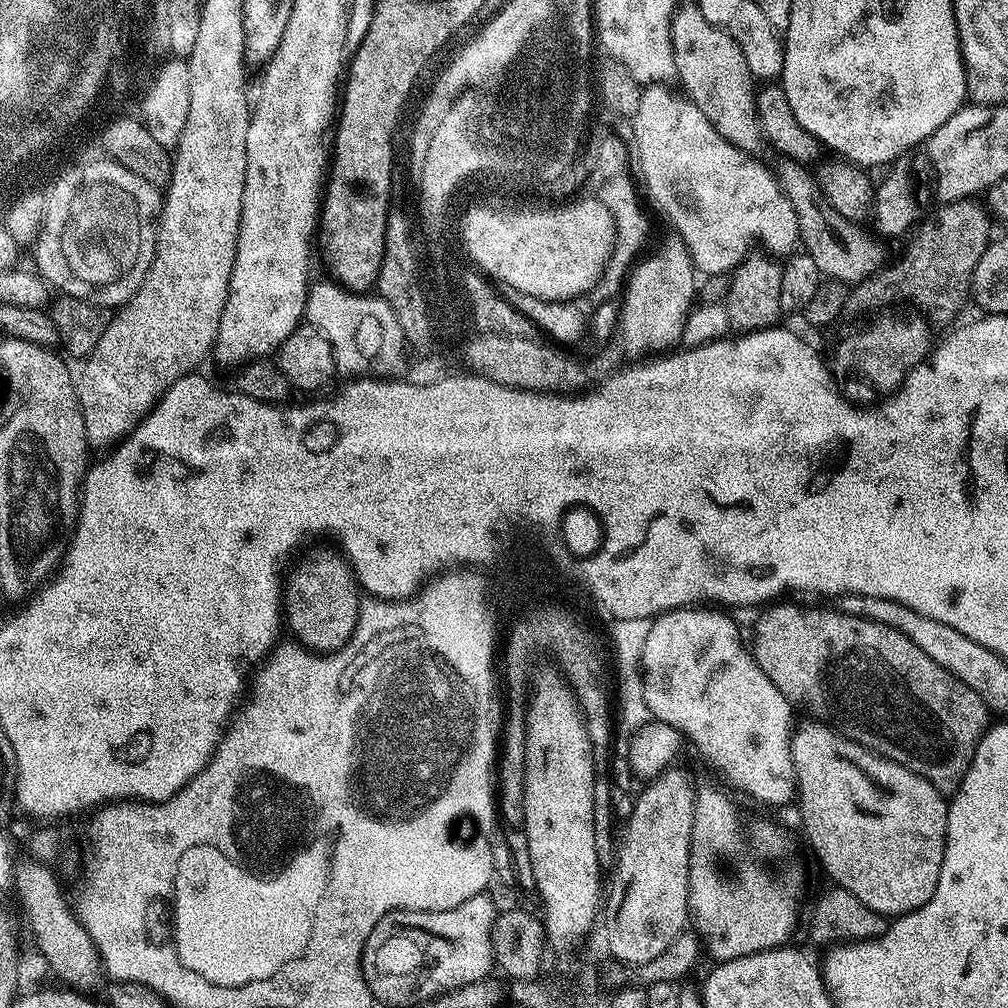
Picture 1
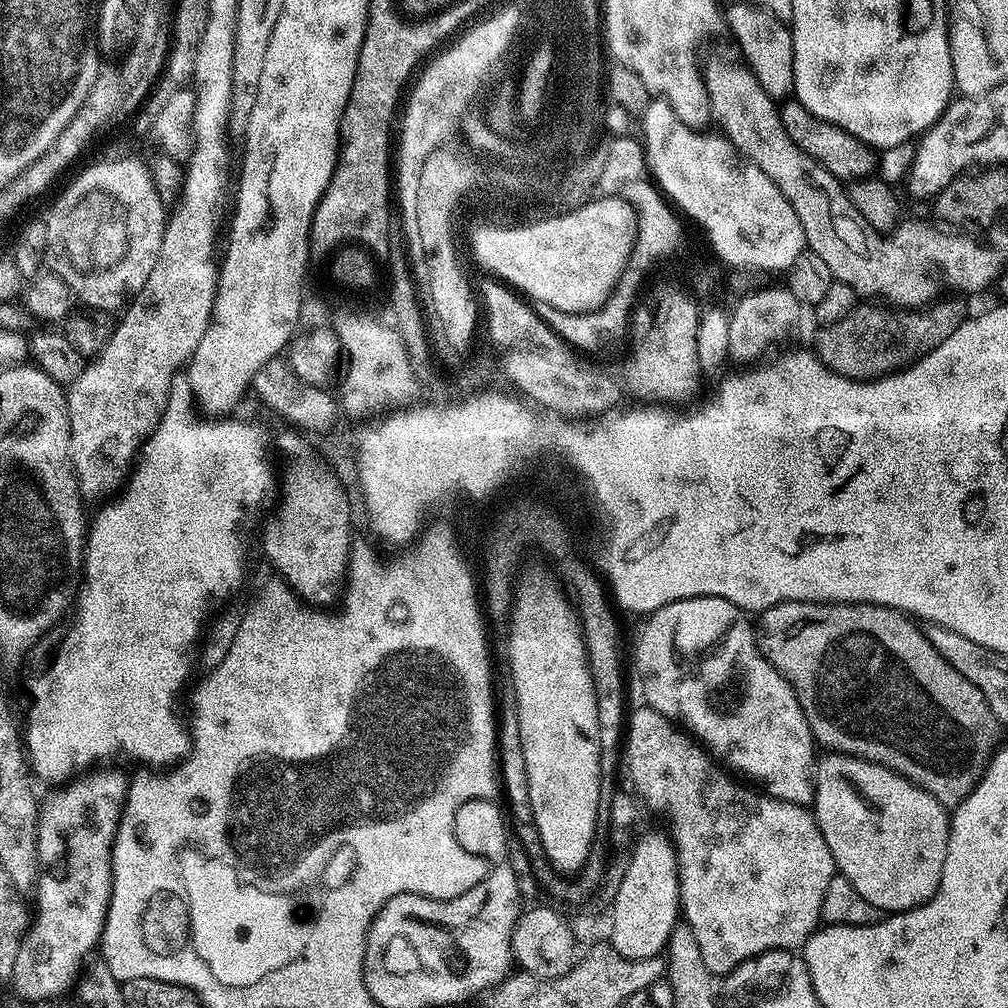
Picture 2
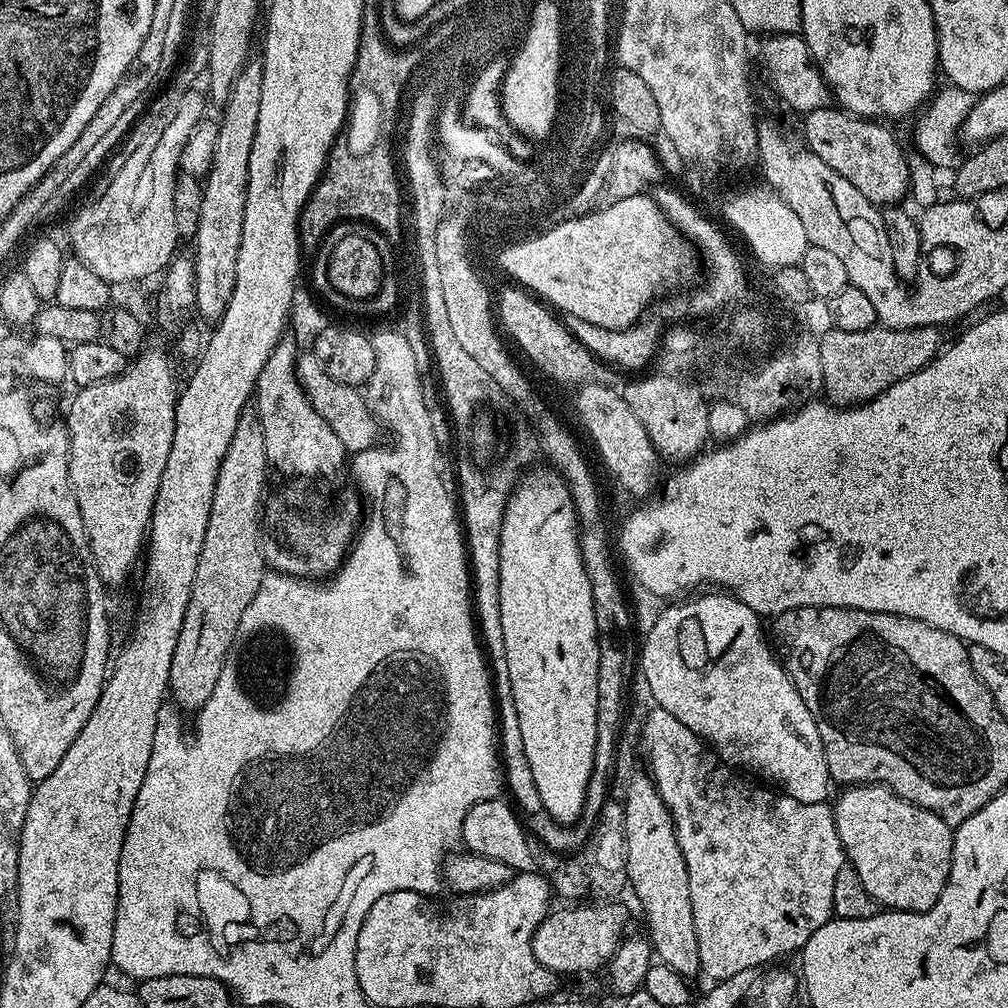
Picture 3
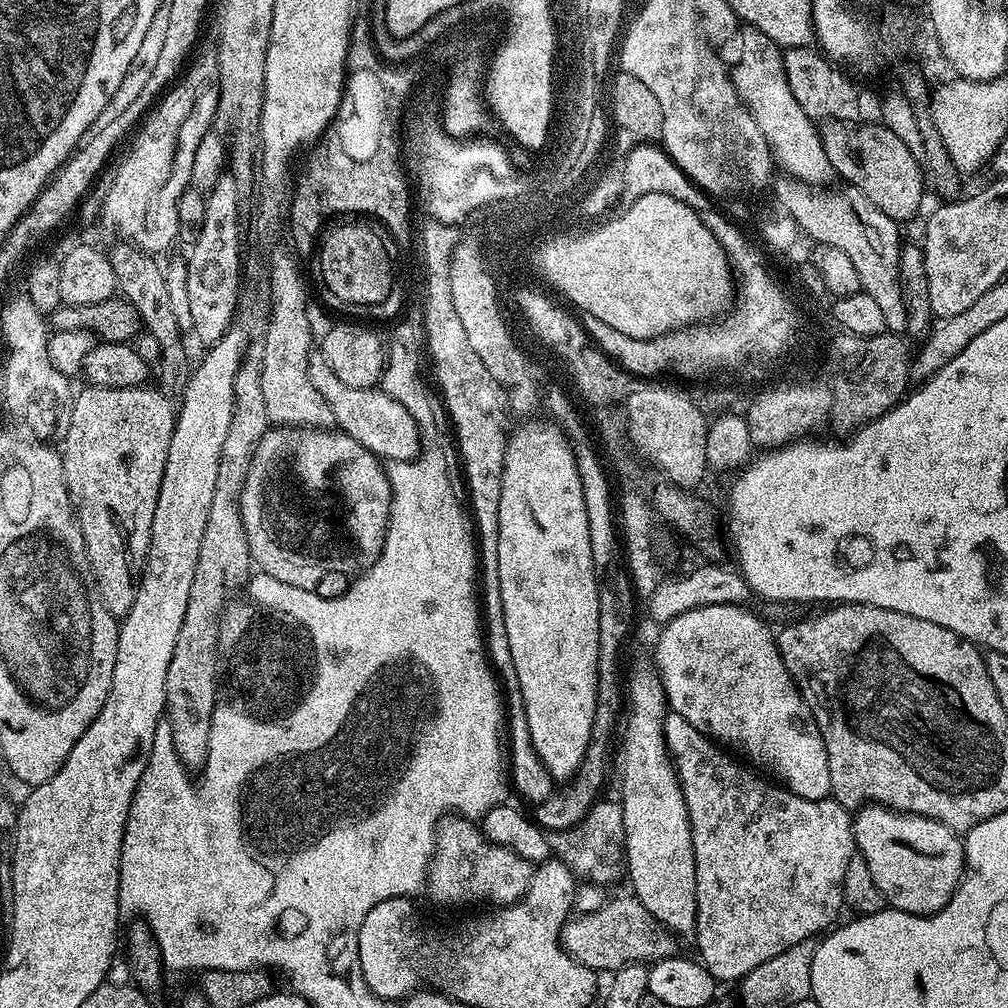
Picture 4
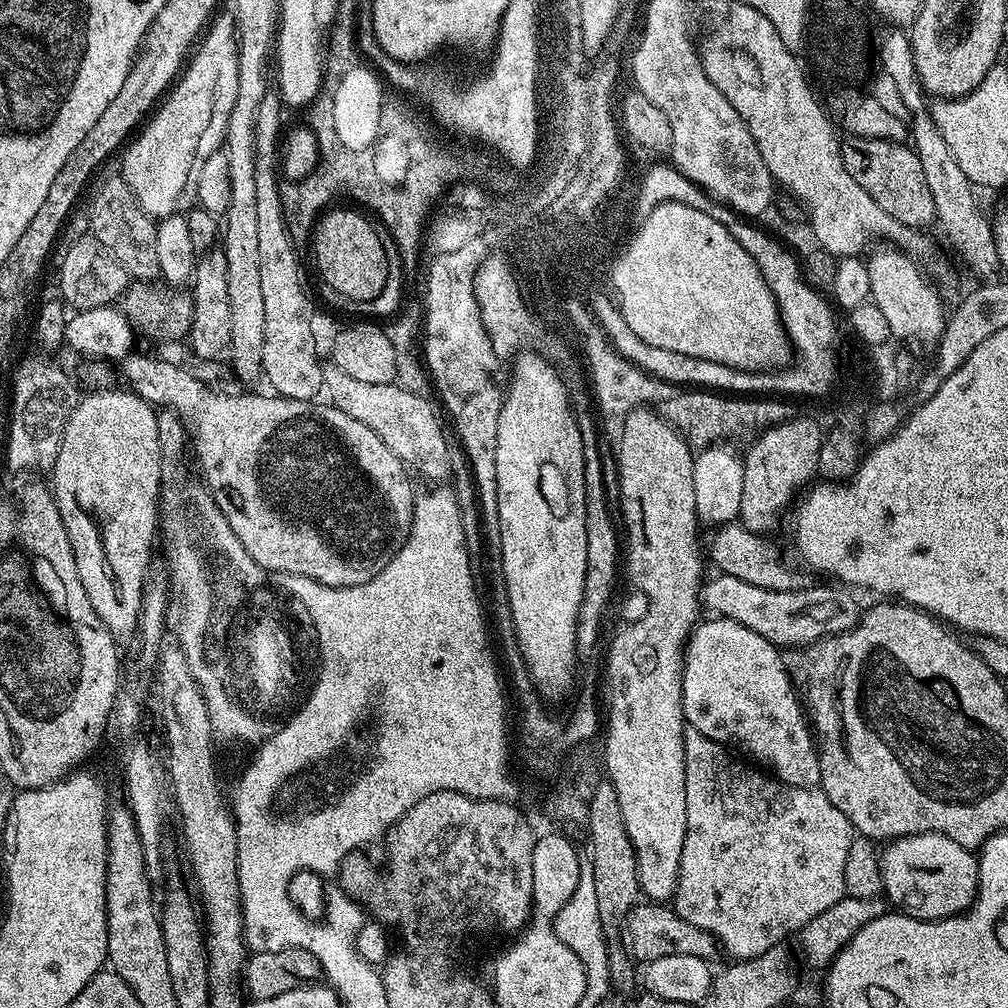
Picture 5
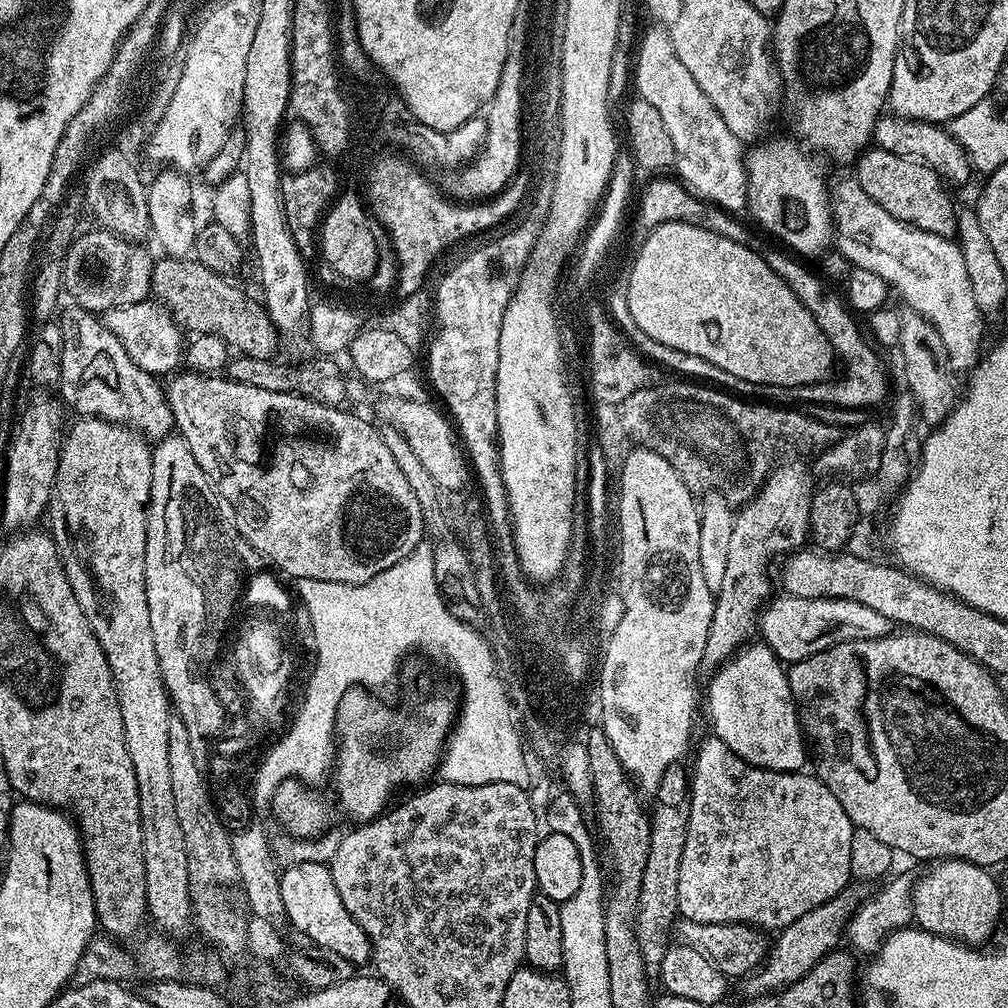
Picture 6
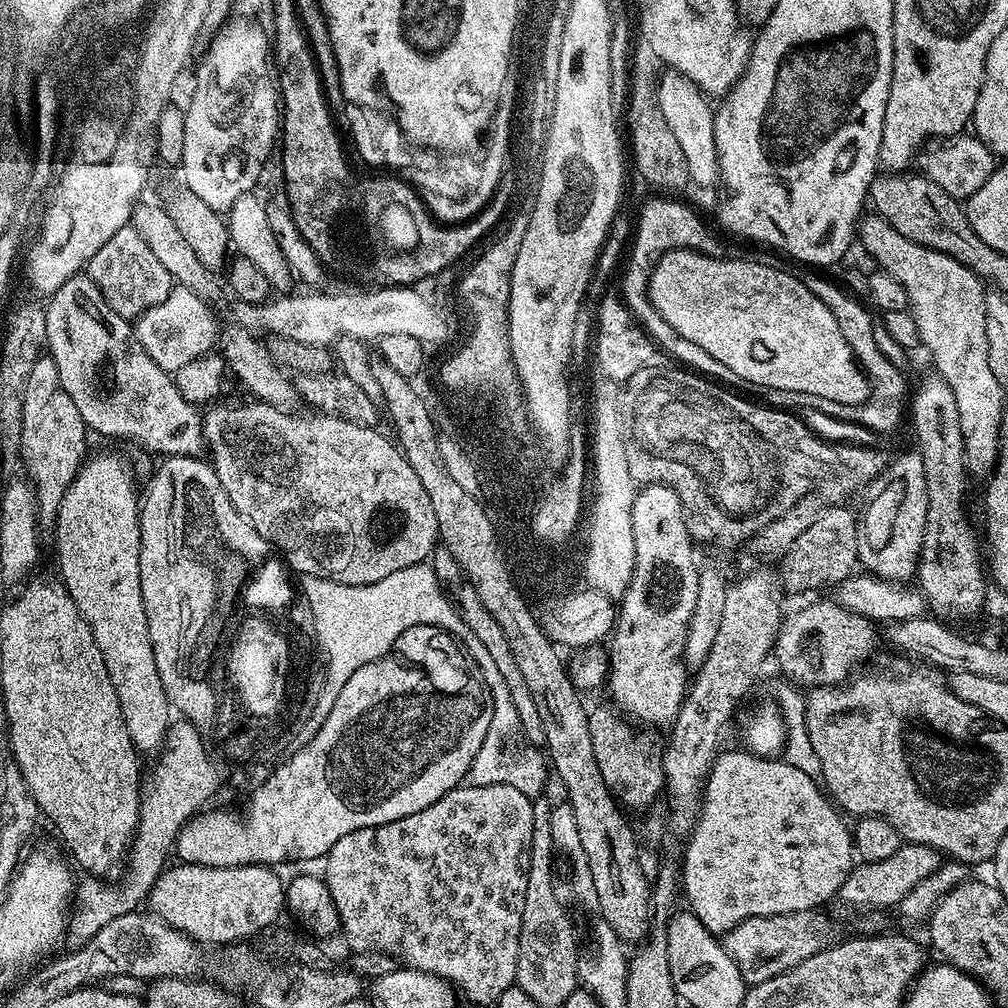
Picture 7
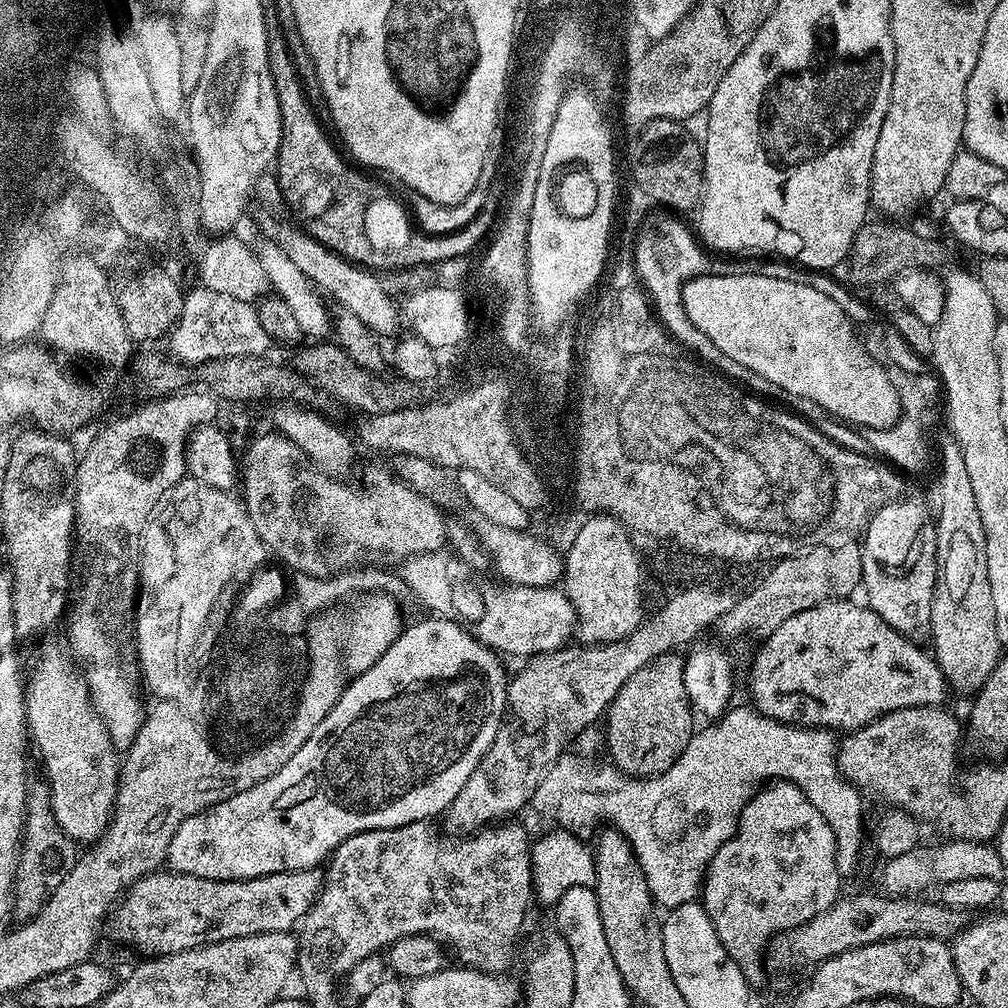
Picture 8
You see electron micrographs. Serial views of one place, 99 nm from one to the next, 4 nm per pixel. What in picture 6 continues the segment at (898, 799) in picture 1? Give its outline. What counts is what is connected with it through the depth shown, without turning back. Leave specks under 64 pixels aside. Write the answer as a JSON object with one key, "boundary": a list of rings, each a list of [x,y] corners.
{"boundary":[[[947,858],[937,859],[929,868],[932,869],[912,885],[913,921],[935,936],[959,940],[969,946],[987,945],[996,932],[996,919],[1004,908],[993,873],[965,860]]]}

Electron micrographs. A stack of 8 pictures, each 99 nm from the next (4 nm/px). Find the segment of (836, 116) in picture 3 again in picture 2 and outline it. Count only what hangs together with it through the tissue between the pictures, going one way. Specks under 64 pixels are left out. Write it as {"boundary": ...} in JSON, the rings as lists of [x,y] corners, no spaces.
{"boundary":[[[792,98],[780,108],[780,121],[786,126],[788,137],[806,154],[810,154],[830,174],[834,174],[841,182],[855,182],[871,177],[878,168],[877,149],[862,142],[846,130],[834,126],[825,120],[819,120],[800,101]]]}

